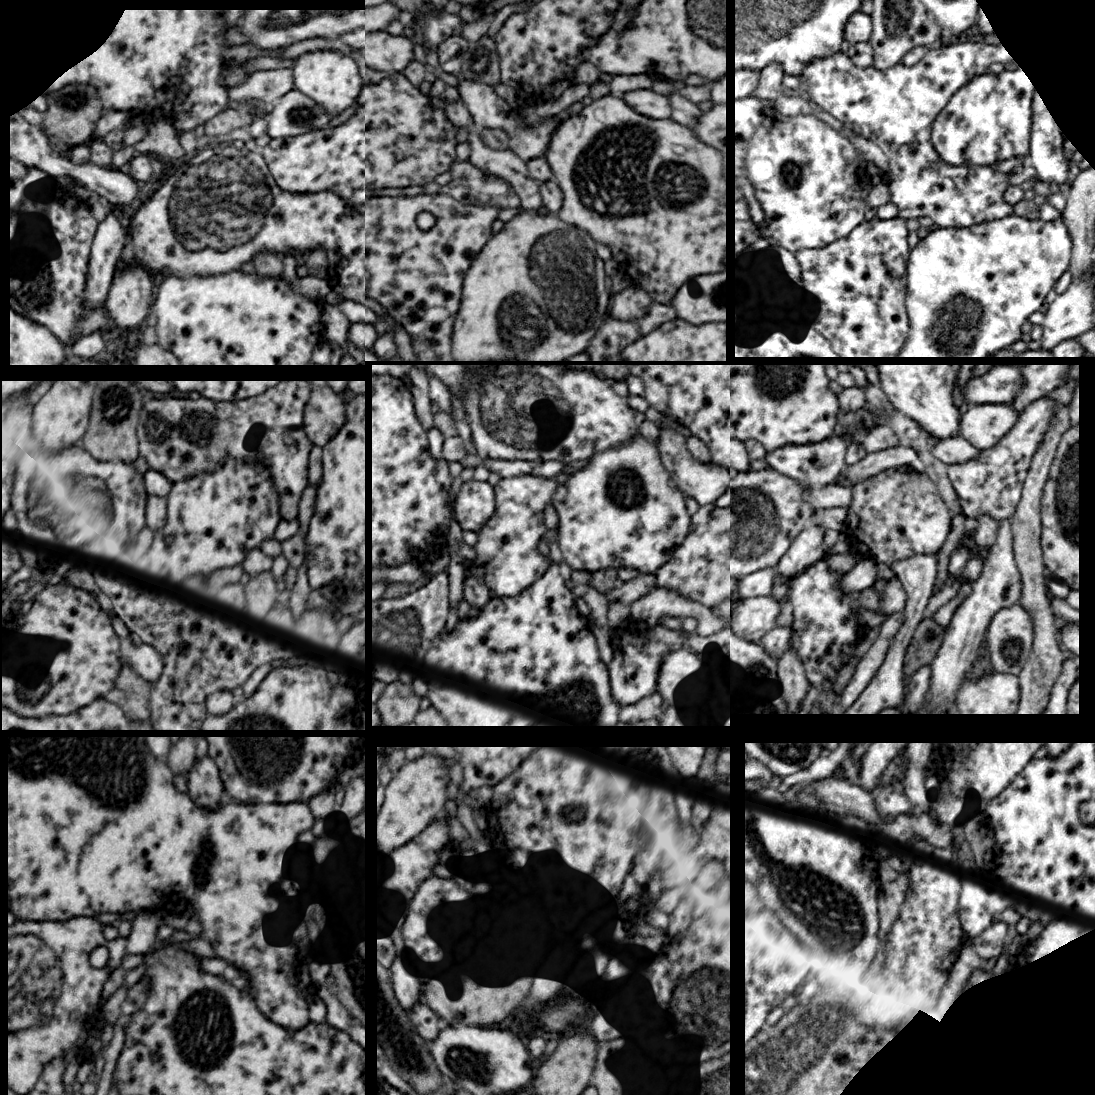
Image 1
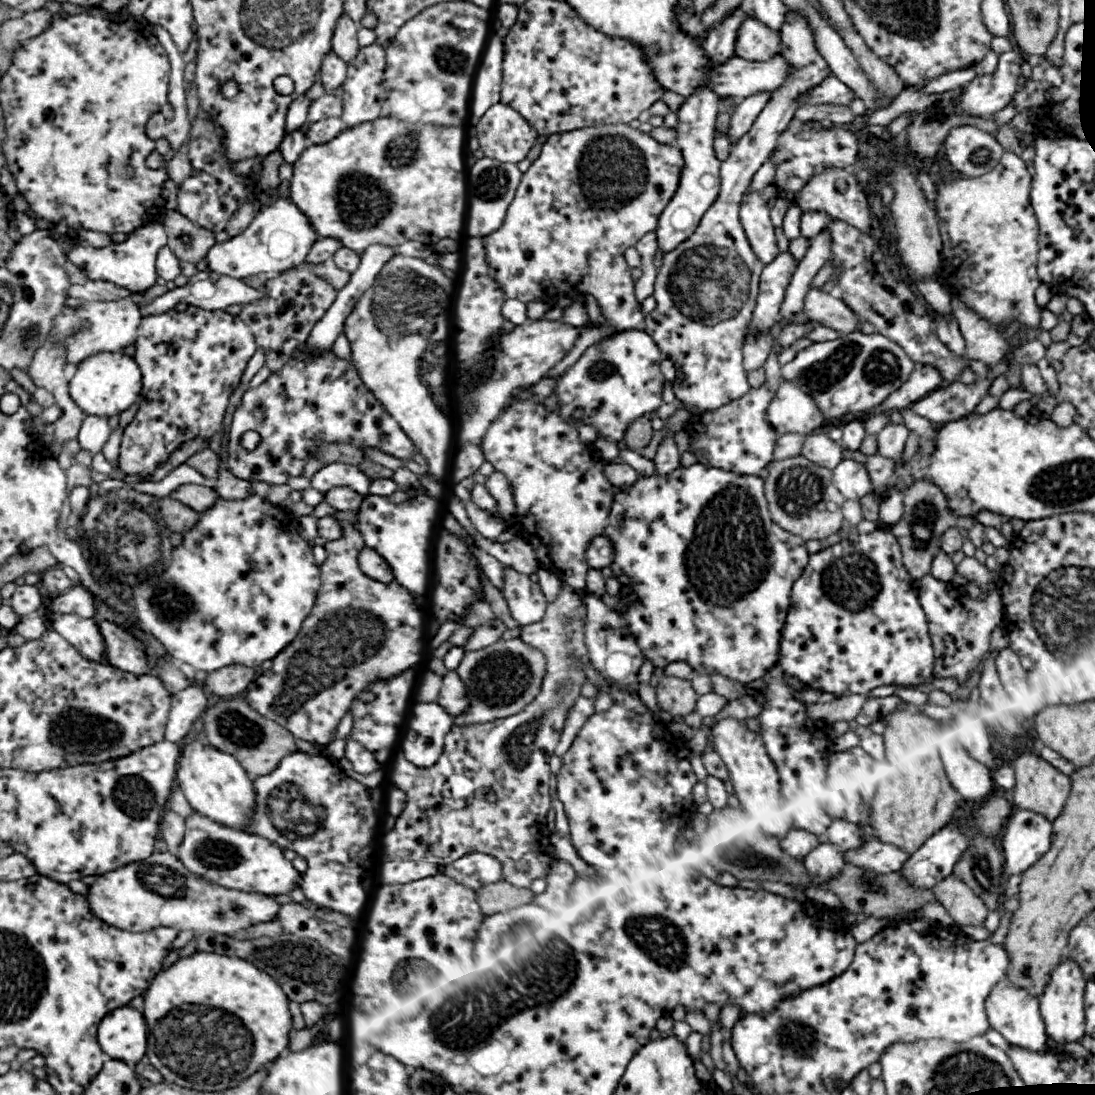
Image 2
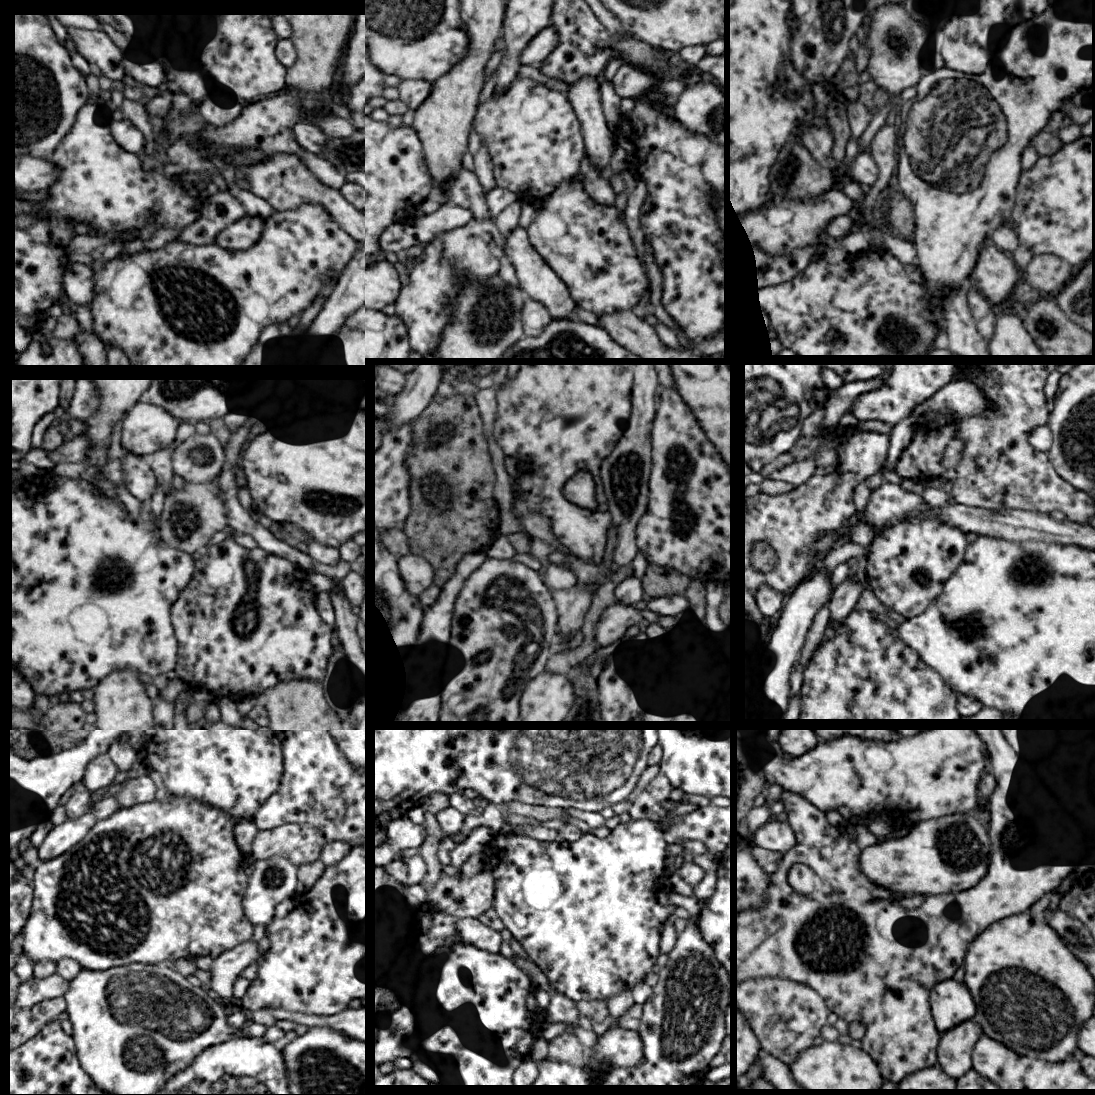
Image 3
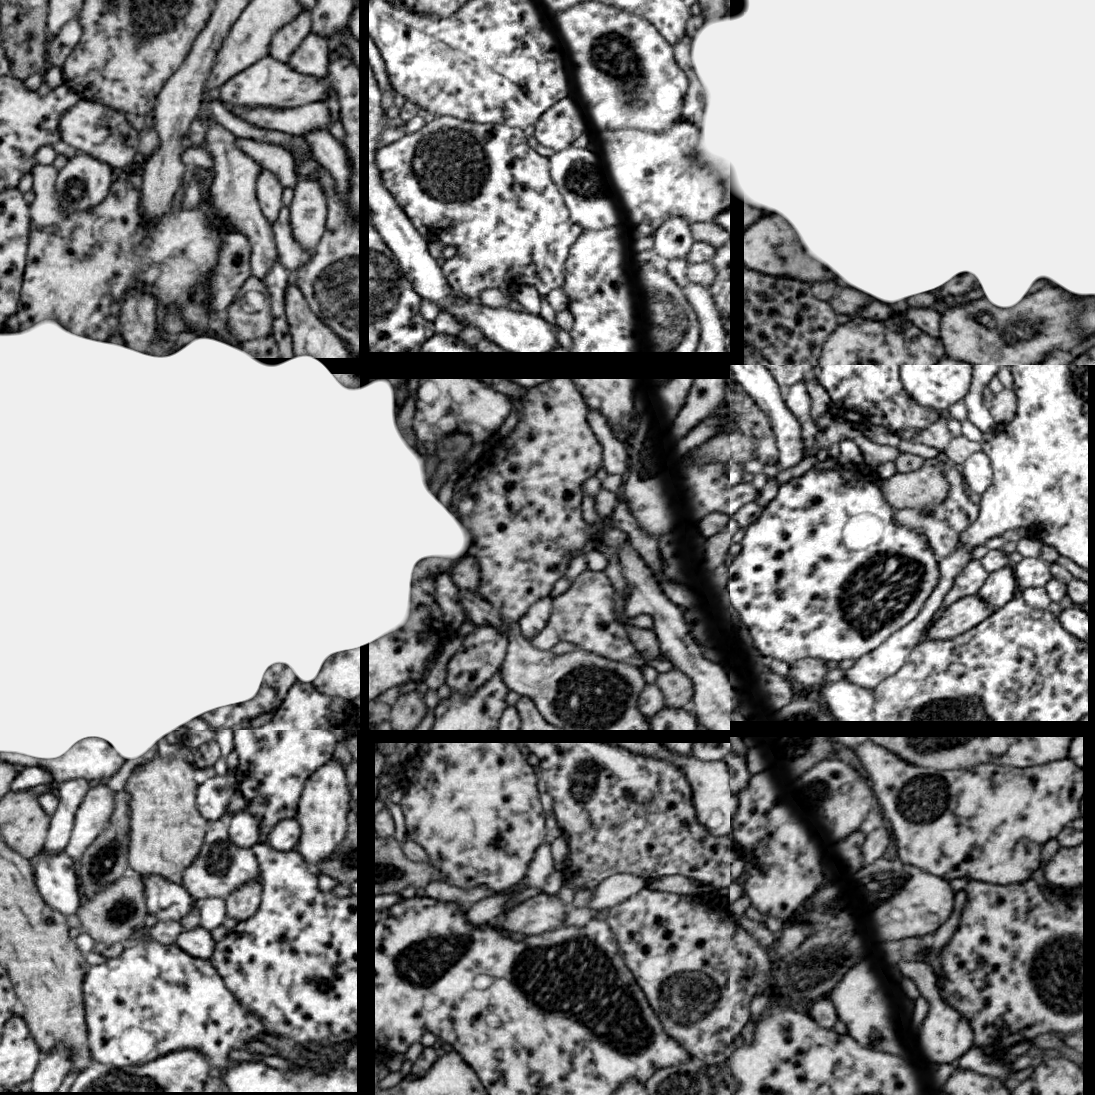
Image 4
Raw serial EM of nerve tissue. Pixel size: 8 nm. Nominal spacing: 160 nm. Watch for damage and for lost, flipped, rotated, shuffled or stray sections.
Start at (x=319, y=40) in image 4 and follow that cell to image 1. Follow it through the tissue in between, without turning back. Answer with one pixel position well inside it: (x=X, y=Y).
(x=983, y=426)

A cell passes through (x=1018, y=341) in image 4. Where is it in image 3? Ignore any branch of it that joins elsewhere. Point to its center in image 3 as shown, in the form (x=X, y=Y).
(x=615, y=620)

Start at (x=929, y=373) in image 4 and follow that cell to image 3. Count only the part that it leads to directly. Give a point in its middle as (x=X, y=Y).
(x=544, y=704)

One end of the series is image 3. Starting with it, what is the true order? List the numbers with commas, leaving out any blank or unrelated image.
3, 1, 2, 4

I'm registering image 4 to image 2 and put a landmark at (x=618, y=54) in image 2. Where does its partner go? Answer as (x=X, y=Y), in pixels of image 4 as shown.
(x=442, y=50)

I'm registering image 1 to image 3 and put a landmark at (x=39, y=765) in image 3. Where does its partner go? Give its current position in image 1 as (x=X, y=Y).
(x=687, y=34)

